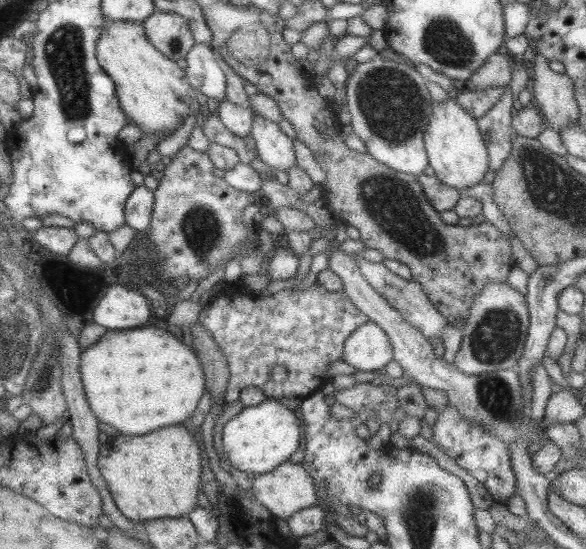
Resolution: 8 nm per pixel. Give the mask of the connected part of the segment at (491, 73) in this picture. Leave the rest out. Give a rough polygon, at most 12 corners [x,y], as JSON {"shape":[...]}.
{"shape":[[499,51],[472,74],[476,90],[510,85],[512,55]]}

